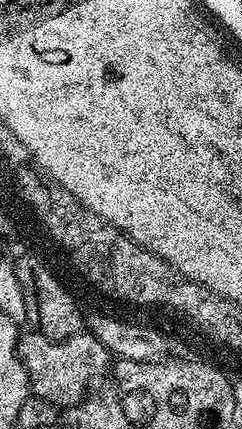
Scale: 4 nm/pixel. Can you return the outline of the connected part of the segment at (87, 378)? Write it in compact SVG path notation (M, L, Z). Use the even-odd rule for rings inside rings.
M81 331L64 341L51 341L44 333L31 332L21 332L16 343L16 356L28 376L31 396L41 397L57 407L76 405L89 392L88 384L99 382L109 372L109 351L92 333Z

